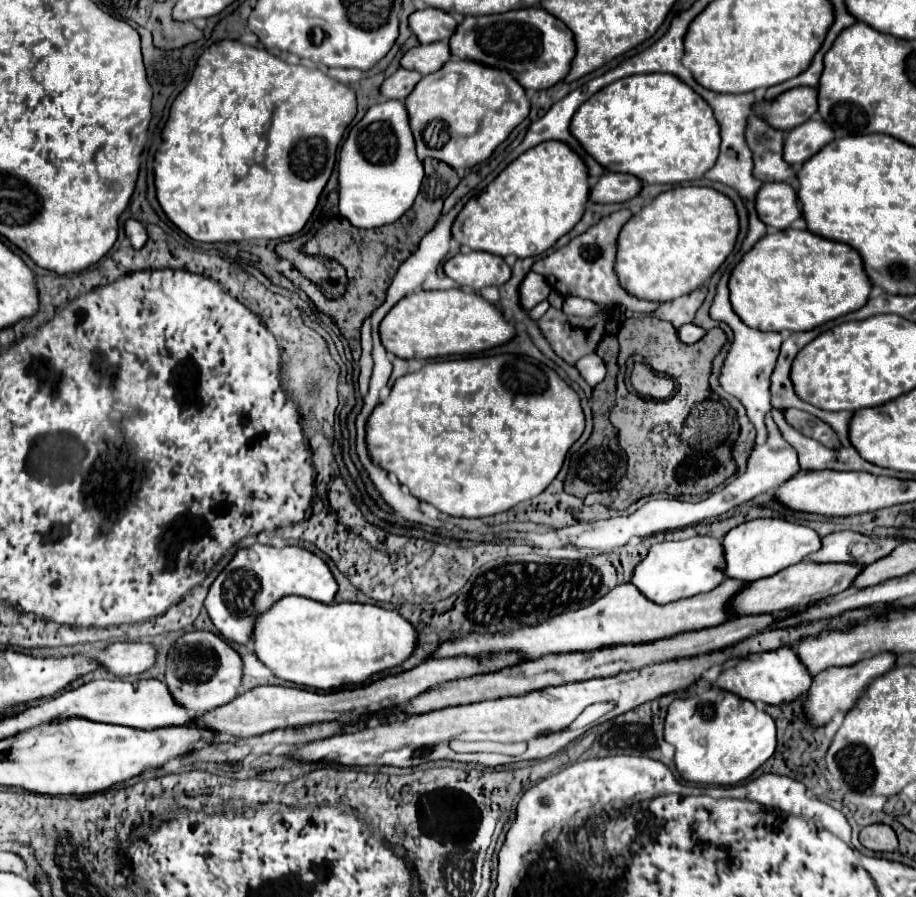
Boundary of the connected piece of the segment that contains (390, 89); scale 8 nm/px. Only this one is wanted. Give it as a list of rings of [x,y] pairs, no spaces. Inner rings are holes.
[[[399,68],[391,78],[387,78],[381,86],[381,94],[383,98],[395,98],[395,100],[403,100],[405,96],[409,96],[409,92],[415,88],[415,84],[421,80],[419,72],[411,72],[405,68]]]

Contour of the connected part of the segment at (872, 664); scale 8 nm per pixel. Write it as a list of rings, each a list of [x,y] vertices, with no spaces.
[[[885,652],[885,654],[879,654],[879,656],[873,656],[869,660],[861,660],[859,664],[853,664],[853,666],[845,666],[845,668],[827,668],[825,672],[821,672],[813,684],[811,684],[811,690],[807,694],[807,700],[803,704],[805,712],[807,712],[807,718],[811,722],[811,726],[821,726],[821,724],[827,724],[833,720],[835,712],[843,710],[843,712],[849,712],[853,708],[853,704],[857,702],[859,694],[867,688],[867,684],[885,674],[887,670],[891,670],[895,666],[895,652]]]

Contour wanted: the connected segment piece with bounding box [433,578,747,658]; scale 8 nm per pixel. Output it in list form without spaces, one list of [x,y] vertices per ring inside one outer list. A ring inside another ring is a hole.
[[[723,580],[715,590],[707,594],[697,594],[691,598],[683,598],[665,606],[659,606],[647,600],[633,584],[621,584],[613,588],[607,596],[593,602],[587,608],[567,612],[563,616],[553,616],[543,620],[539,626],[525,626],[511,634],[469,634],[461,638],[453,638],[451,642],[441,644],[433,658],[457,656],[457,654],[481,654],[481,652],[495,652],[495,650],[515,650],[523,652],[529,658],[553,654],[553,652],[579,652],[579,650],[597,650],[605,646],[617,644],[647,644],[651,640],[671,638],[679,632],[703,630],[711,626],[719,626],[731,618],[729,602],[747,586],[743,580]]]

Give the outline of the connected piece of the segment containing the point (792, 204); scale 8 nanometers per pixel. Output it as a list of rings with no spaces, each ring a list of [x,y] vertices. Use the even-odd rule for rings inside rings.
[[[773,182],[763,184],[763,188],[757,194],[757,212],[759,218],[777,230],[785,230],[791,226],[793,220],[801,218],[797,192],[791,184],[785,182]]]

